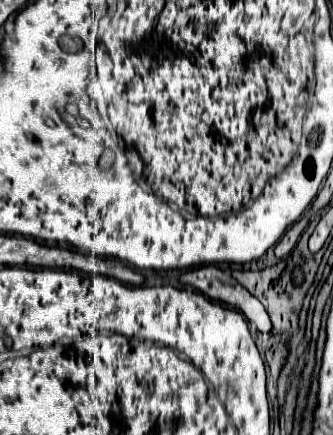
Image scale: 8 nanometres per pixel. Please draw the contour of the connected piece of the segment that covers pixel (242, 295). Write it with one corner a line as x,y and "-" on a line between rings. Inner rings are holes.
202,266
196,270
186,272
180,278
184,284
190,284
204,296
212,300
220,300
226,304
232,304
242,310
242,314
256,324
260,332
270,332
270,318
264,310
264,306
246,290
242,288
226,270
220,270
218,266

